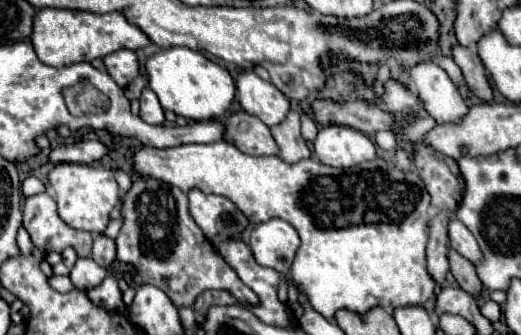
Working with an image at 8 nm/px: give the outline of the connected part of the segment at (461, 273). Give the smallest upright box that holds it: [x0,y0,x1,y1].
[449,249,483,297]

